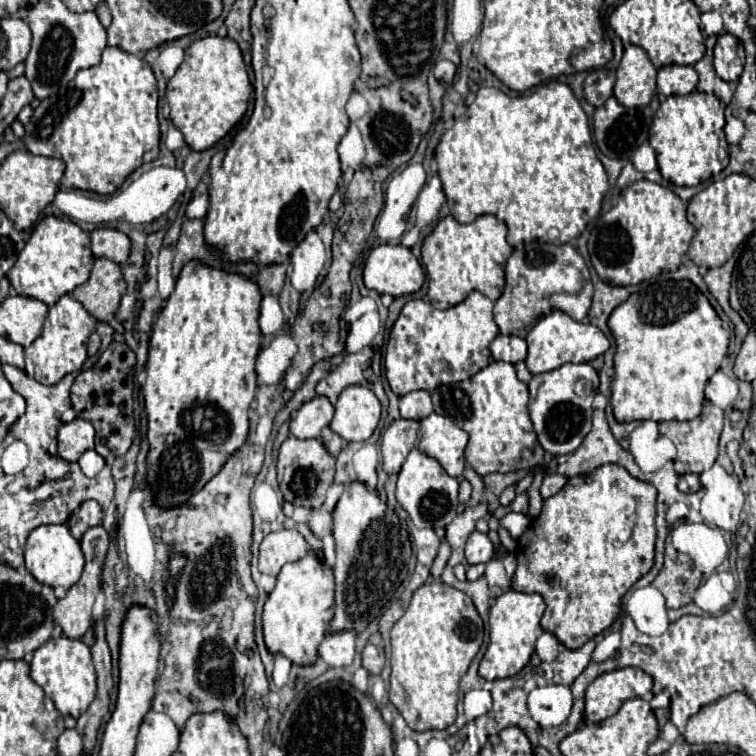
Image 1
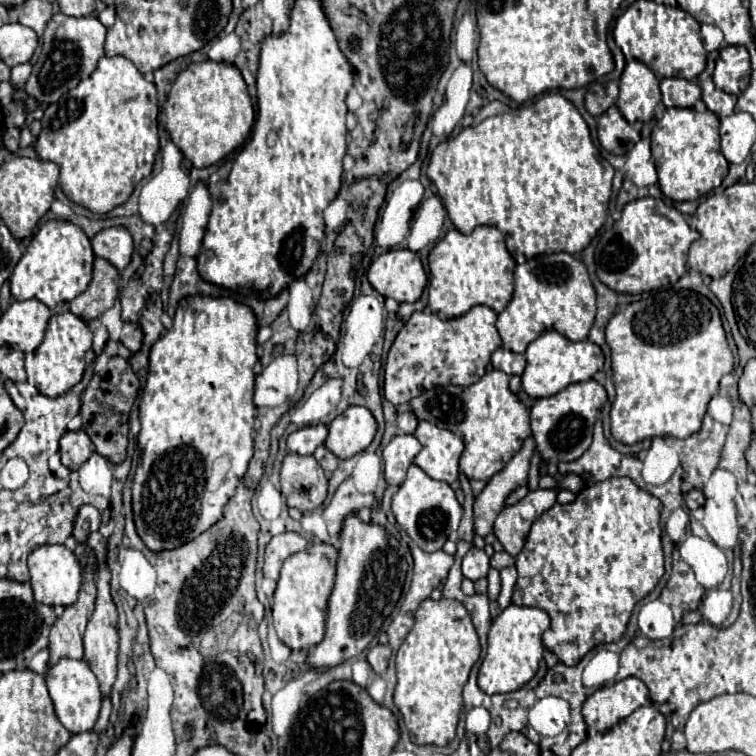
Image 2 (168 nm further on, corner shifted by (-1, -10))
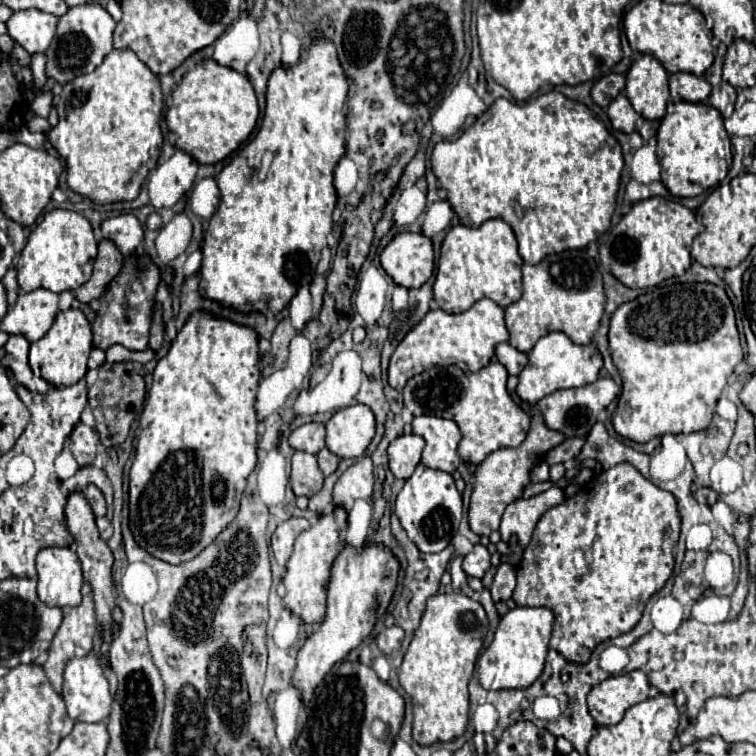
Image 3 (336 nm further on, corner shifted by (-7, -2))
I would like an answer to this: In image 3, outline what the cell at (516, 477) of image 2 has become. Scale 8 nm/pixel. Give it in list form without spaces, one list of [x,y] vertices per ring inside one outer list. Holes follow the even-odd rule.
[[[534,412],[528,436],[526,436],[526,440],[518,448],[514,448],[514,450],[496,450],[494,454],[490,454],[476,468],[476,474],[474,474],[476,482],[474,482],[474,492],[472,492],[470,508],[468,508],[468,522],[470,522],[470,528],[476,534],[490,536],[494,530],[498,530],[504,508],[510,502],[518,500],[522,496],[524,486],[530,482],[532,466],[540,464],[546,458],[548,450],[558,446],[562,440],[564,440],[562,434],[558,434],[554,430],[548,430],[546,424],[542,422],[542,416],[538,412]]]

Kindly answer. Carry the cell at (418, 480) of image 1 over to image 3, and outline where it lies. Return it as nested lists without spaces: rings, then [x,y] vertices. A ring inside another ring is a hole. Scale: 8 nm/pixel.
[[[420,462],[414,474],[406,480],[404,488],[400,490],[394,512],[398,514],[400,524],[408,532],[410,540],[422,552],[440,552],[450,544],[452,536],[458,532],[463,518],[462,493],[458,492],[452,474],[428,468]]]

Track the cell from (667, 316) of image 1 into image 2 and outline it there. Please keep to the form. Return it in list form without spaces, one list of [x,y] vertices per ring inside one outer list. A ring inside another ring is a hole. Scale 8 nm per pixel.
[[[656,290],[614,314],[606,326],[612,354],[616,400],[610,410],[610,432],[622,444],[638,444],[654,436],[688,438],[702,426],[706,406],[718,392],[720,378],[734,368],[734,356],[722,328],[718,308],[694,290]]]

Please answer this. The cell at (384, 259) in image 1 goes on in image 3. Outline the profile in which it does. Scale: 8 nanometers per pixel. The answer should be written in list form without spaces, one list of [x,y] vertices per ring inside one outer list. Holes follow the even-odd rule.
[[[400,232],[382,250],[380,264],[404,288],[420,288],[434,272],[432,242],[424,234]]]

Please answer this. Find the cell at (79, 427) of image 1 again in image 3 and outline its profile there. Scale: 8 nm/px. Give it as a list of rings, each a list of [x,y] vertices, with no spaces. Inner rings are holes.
[[[78,422],[70,434],[70,450],[80,466],[92,464],[96,456],[96,444],[98,444],[98,434],[86,424]]]

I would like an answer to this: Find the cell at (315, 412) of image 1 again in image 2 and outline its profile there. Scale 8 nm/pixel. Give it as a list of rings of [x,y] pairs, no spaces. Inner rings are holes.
[[[314,424],[292,432],[286,438],[286,444],[294,454],[312,454],[326,440],[326,436],[328,436],[328,428],[324,424]]]

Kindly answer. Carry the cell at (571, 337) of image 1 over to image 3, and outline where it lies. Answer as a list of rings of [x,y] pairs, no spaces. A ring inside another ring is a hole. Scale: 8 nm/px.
[[[550,332],[546,336],[542,336],[534,348],[528,352],[528,364],[526,368],[520,372],[520,382],[516,388],[516,394],[530,402],[536,404],[540,398],[562,390],[562,388],[578,388],[584,384],[590,384],[598,378],[598,372],[602,368],[602,356],[598,352],[598,348],[594,344],[574,344],[564,332]]]

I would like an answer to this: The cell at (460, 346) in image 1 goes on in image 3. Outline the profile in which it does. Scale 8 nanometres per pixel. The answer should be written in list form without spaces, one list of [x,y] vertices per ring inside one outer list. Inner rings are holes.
[[[490,298],[478,300],[470,310],[462,314],[430,310],[396,346],[390,358],[388,382],[394,390],[402,390],[412,376],[432,366],[456,364],[464,372],[478,372],[484,366],[488,366],[496,346],[506,340],[508,340],[508,330],[504,326],[504,308],[492,302]]]

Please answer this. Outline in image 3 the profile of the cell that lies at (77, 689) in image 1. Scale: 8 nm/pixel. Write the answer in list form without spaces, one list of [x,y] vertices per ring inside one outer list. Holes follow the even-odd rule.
[[[97,627],[94,646],[90,654],[82,658],[72,658],[64,666],[64,684],[62,684],[62,698],[66,702],[68,716],[74,722],[102,722],[108,718],[112,710],[112,698],[108,692],[108,680],[104,676],[104,668],[98,658],[98,650],[102,645],[101,630]]]

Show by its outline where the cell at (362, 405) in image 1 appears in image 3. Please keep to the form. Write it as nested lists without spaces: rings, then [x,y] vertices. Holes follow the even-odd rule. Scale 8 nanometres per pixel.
[[[366,404],[338,410],[326,424],[326,448],[338,458],[362,456],[376,432],[374,412]]]

